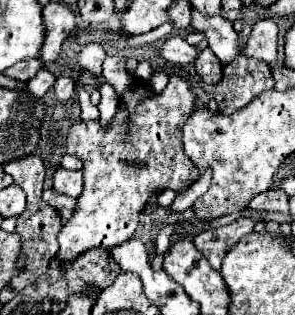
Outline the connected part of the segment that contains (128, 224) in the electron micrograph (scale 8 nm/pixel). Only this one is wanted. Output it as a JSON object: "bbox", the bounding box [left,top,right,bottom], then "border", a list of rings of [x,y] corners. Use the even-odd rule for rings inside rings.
{"bbox":[55,76,199,262],"border":[[[171,76],[163,94],[155,94],[149,90],[147,84],[135,82],[135,86],[121,98],[119,112],[115,114],[109,130],[103,130],[99,120],[91,120],[91,122],[79,120],[71,126],[67,136],[67,152],[83,160],[85,186],[83,186],[83,194],[77,198],[77,208],[73,212],[73,218],[63,224],[57,236],[59,252],[55,254],[55,260],[73,262],[91,248],[113,248],[123,244],[133,236],[139,224],[139,214],[155,192],[163,188],[181,192],[197,180],[199,172],[193,166],[193,162],[189,162],[189,158],[185,156],[183,140],[181,140],[181,128],[185,120],[191,116],[191,112],[193,112],[193,94],[189,86],[179,76]],[[131,160],[143,160],[147,162],[147,166],[143,170],[135,170],[133,166],[129,166]]]}

